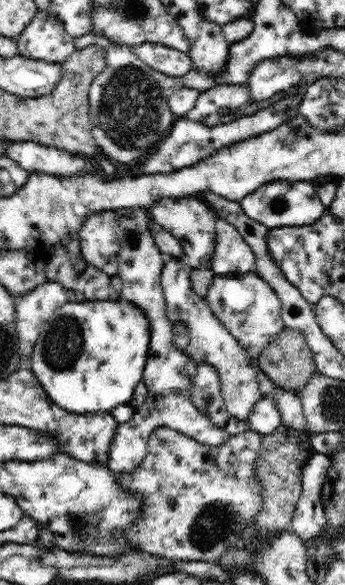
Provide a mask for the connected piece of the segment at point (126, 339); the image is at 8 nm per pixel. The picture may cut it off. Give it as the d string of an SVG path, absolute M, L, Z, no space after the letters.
M118 297L106 301L62 304L40 328L29 359L30 370L47 397L58 407L80 415L112 412L118 405L124 405L132 399L135 387L142 381L150 345L149 327L148 318L137 305Z

